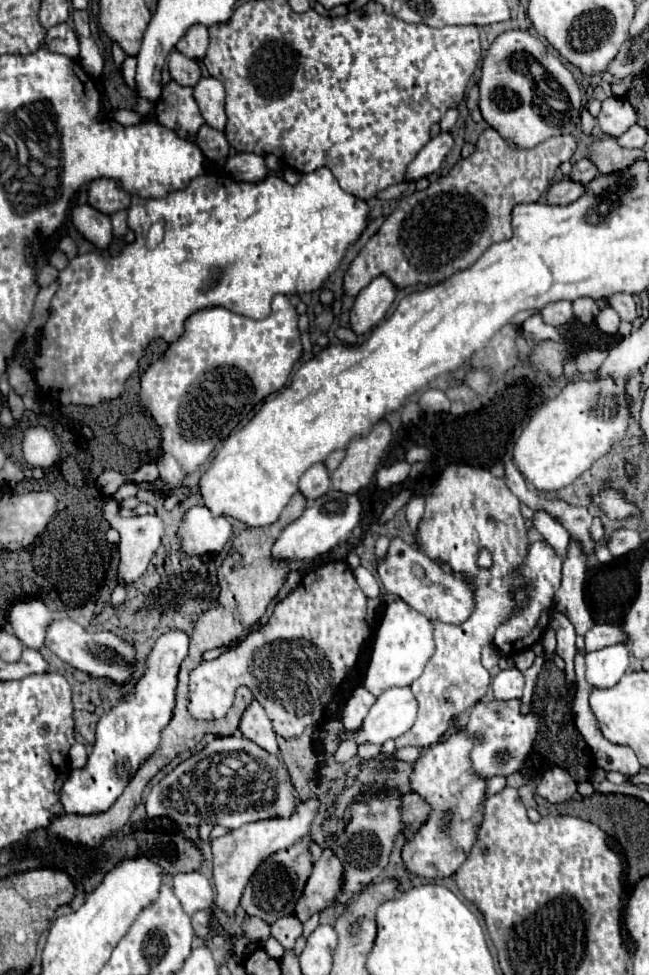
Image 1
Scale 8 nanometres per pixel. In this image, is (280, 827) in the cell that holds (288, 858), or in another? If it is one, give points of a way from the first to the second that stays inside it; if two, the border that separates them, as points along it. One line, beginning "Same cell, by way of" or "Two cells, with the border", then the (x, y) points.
Two cells, with the border (240, 905), (246, 884), (257, 870), (258, 864), (261, 864), (262, 860), (266, 859), (266, 856), (271, 856), (274, 852), (293, 846), (310, 835)

